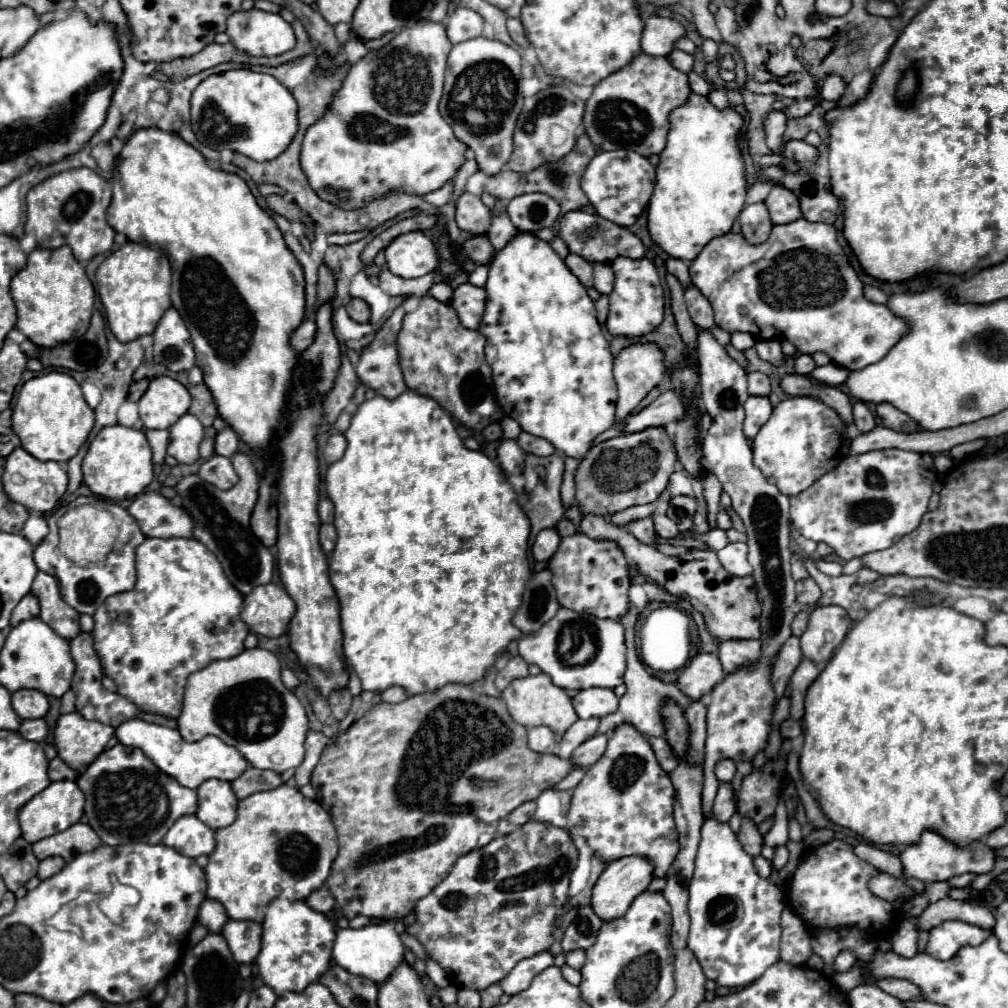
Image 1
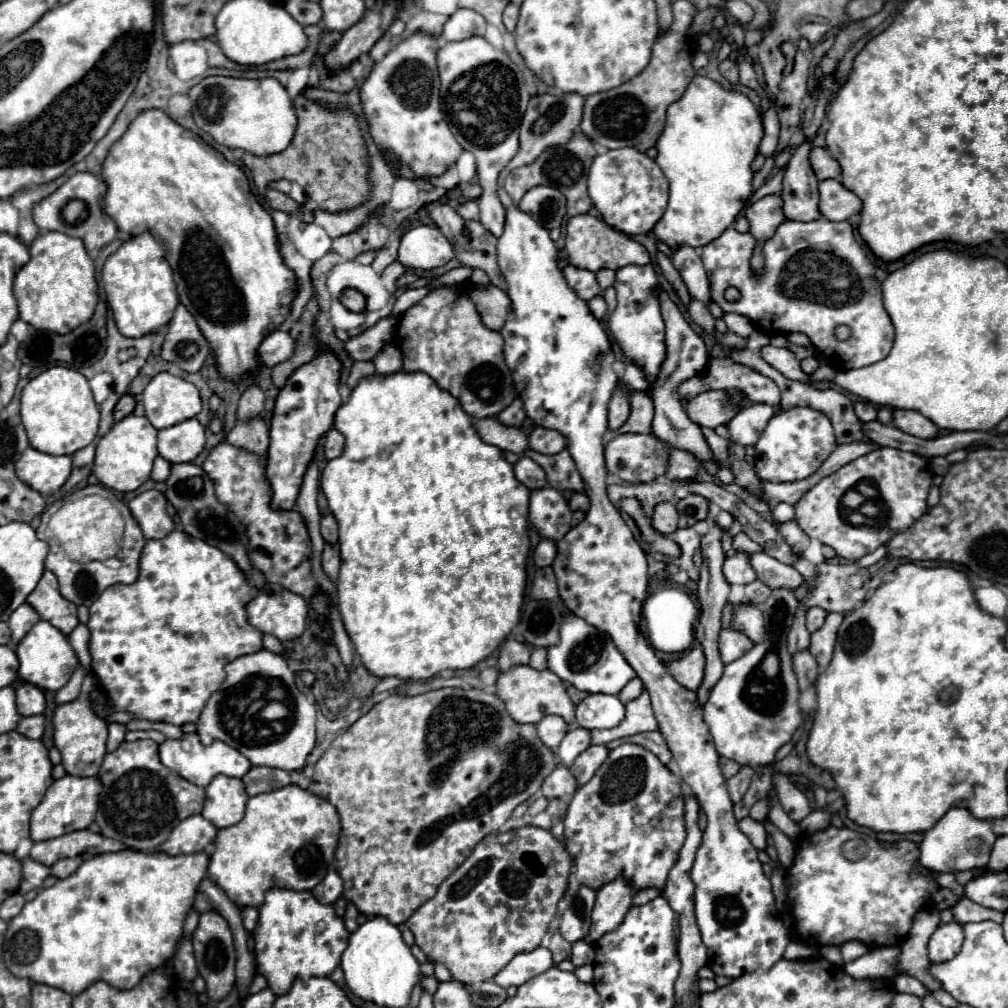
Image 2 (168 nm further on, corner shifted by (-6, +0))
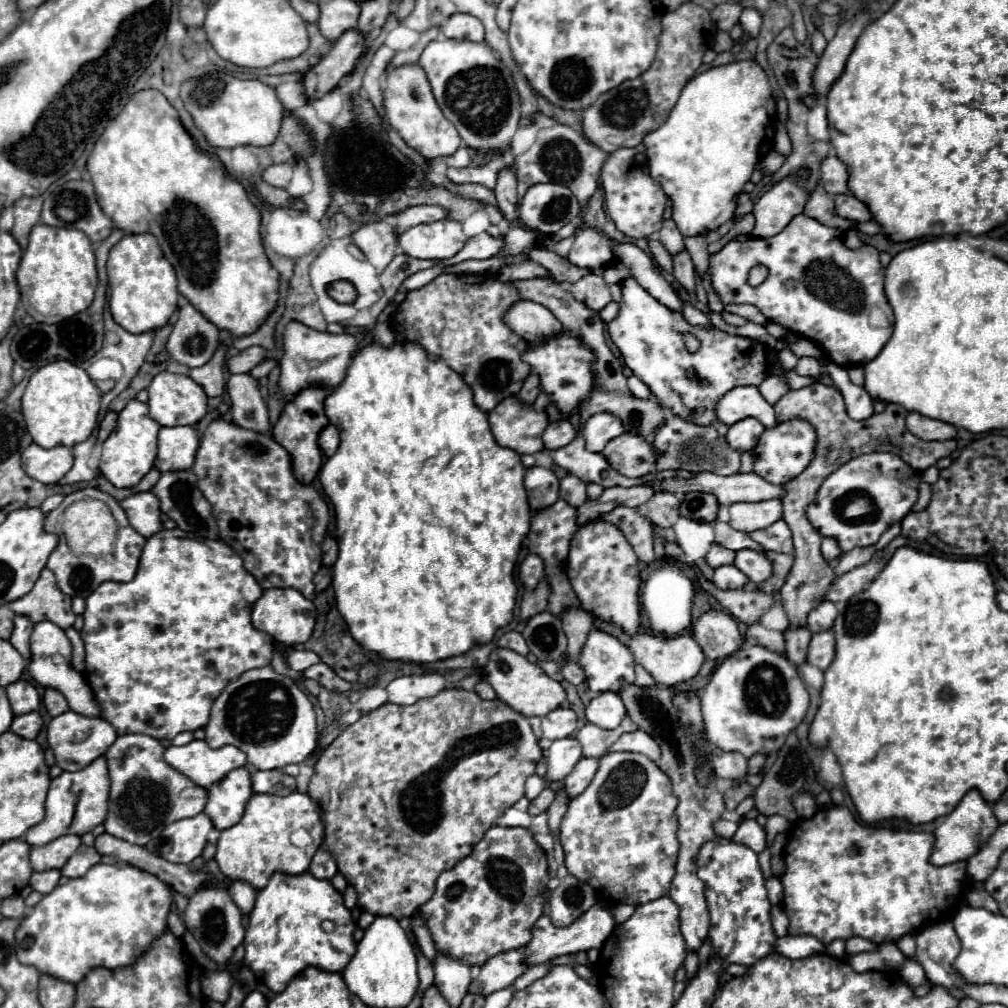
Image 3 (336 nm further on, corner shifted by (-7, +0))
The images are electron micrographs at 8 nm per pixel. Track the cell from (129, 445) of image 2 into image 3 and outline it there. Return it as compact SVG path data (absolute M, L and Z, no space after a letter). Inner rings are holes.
M131 399L125 409L117 417L117 427L103 443L103 459L101 459L101 473L115 485L115 487L133 487L137 485L153 467L157 455L157 433L161 425L149 417L147 403L139 399Z

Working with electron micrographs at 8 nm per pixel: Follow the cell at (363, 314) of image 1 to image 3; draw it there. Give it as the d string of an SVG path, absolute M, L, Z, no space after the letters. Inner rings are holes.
M333 281L327 287L327 293L337 303L353 303L355 297L357 297L357 291L355 291L355 287L349 281Z

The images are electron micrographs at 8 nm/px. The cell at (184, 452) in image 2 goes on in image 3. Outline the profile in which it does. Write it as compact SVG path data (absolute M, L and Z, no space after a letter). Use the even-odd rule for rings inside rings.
M161 427L155 469L161 473L191 469L197 447L199 435L193 427Z

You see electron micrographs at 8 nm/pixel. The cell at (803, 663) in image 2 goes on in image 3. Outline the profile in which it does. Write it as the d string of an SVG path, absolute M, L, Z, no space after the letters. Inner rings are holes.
M787 627L783 631L785 637L785 645L787 645L787 653L785 657L793 663L793 665L801 665L807 661L807 645L811 639L811 631L807 627Z

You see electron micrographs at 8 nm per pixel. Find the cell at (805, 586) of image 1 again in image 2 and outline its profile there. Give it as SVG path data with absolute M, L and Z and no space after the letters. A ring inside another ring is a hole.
M752 553L752 567L758 573L758 579L768 587L790 587L798 589L804 583L804 577L790 565L776 561L766 553Z

